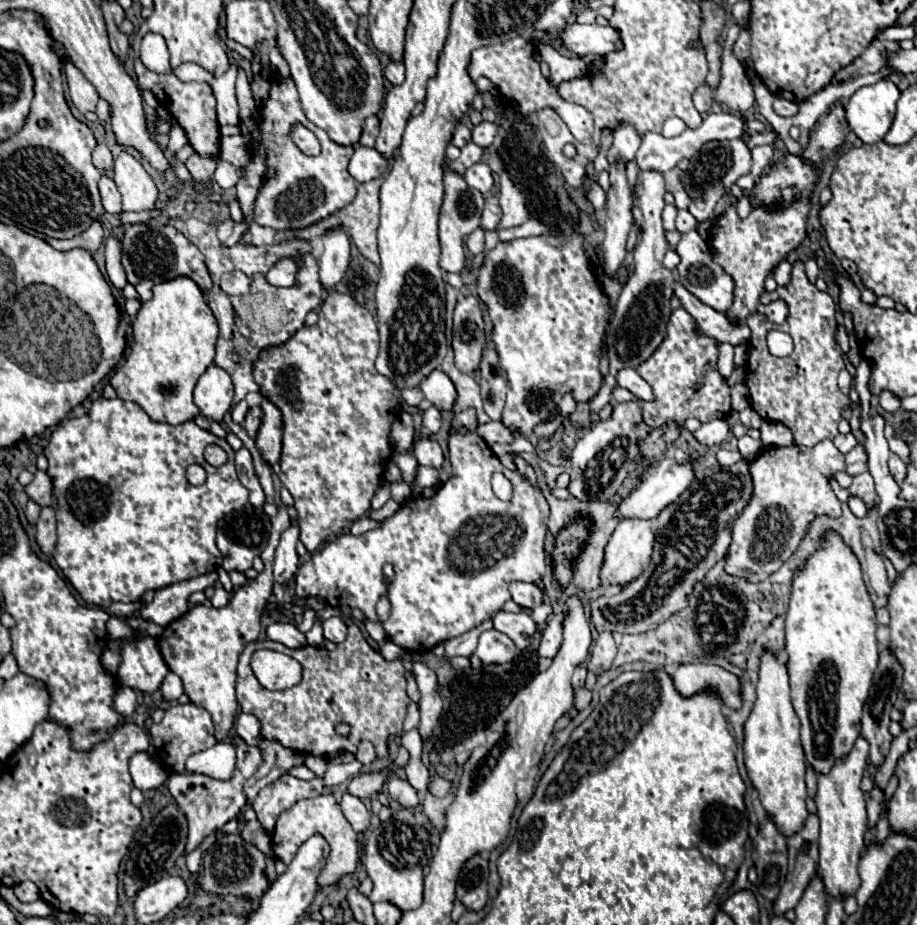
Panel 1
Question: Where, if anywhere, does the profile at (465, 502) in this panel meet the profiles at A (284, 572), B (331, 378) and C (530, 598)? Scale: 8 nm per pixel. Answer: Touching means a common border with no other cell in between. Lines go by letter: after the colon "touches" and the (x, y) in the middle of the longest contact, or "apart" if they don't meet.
A: touches (296, 571)
B: touches (328, 542)
C: touches (521, 581)

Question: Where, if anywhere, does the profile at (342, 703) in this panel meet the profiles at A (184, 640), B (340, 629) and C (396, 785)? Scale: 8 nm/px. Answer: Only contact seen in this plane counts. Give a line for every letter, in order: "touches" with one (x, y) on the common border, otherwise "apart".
A: touches (236, 673)
B: touches (346, 636)
C: apart

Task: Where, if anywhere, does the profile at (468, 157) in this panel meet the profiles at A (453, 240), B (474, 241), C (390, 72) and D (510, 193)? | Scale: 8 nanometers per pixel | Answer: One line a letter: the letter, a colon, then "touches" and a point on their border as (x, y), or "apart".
A: touches (453, 170)
B: apart
C: apart
D: apart

